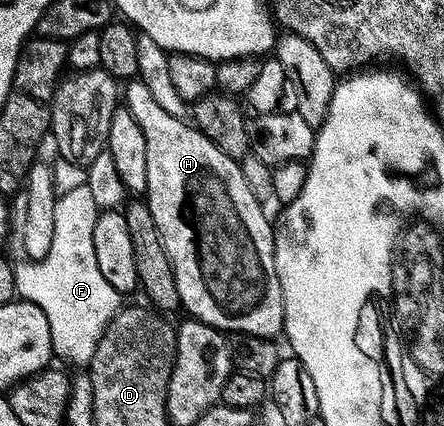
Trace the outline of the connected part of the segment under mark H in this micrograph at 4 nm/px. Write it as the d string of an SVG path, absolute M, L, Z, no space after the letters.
M141 79L125 86L124 105L130 109L148 143L148 187L145 196L152 219L156 219L164 251L168 251L168 259L176 275L176 287L180 287L182 309L190 312L187 314L193 320L221 329L227 335L238 333L263 339L281 338L286 328L286 304L280 275L276 271L276 229L264 219L241 164L224 155L224 151L220 151L220 147L212 144L193 124L181 117L168 115L168 111L152 99L152 91L148 91Z

